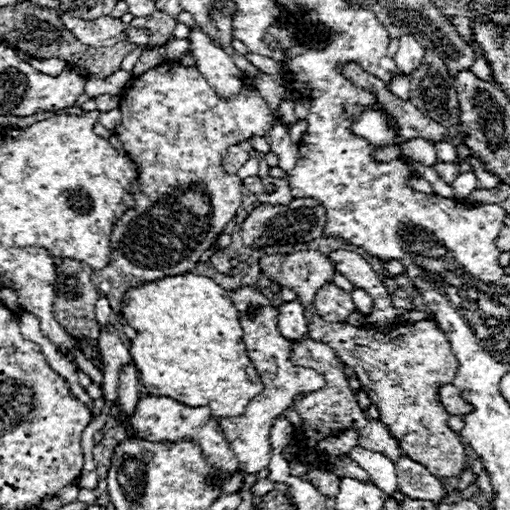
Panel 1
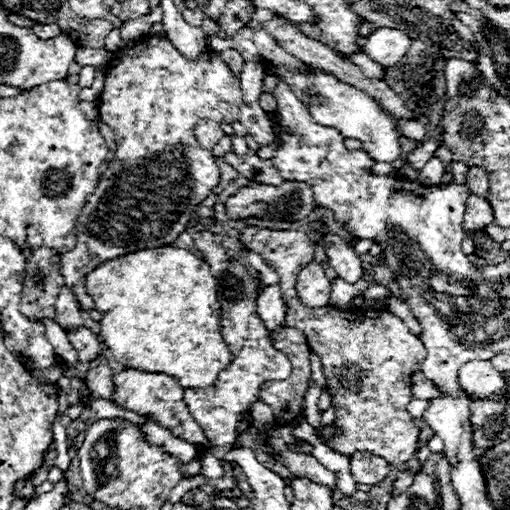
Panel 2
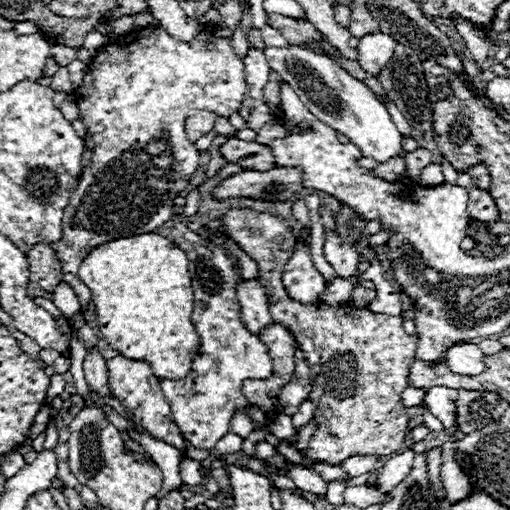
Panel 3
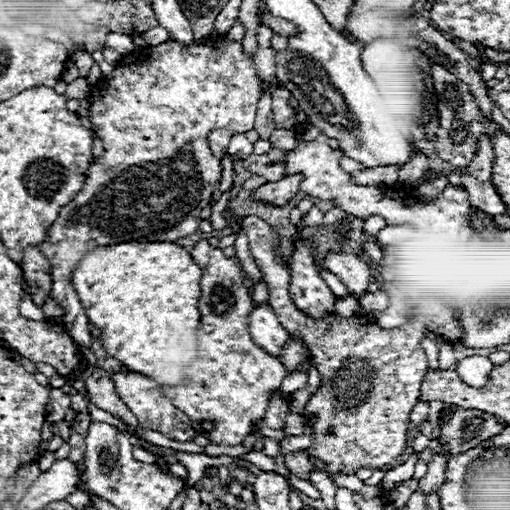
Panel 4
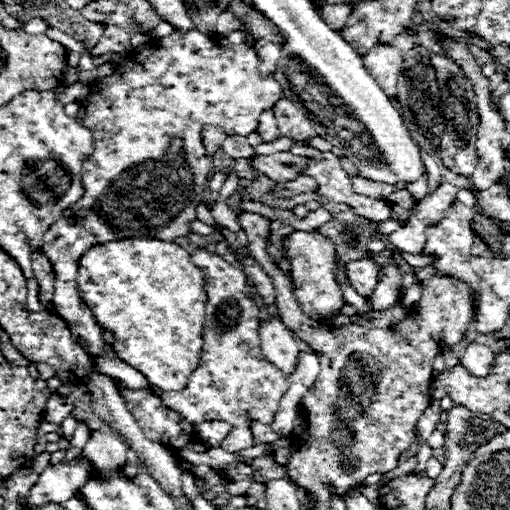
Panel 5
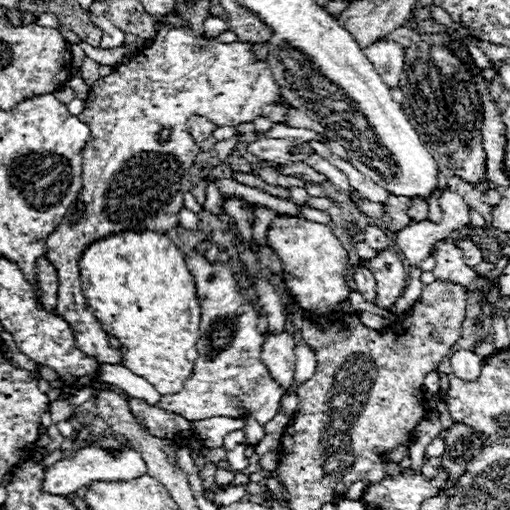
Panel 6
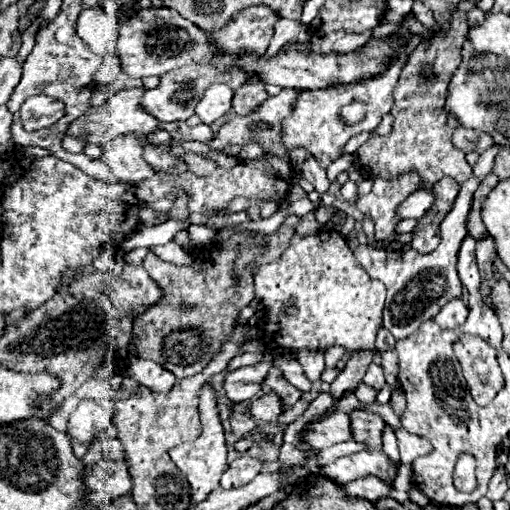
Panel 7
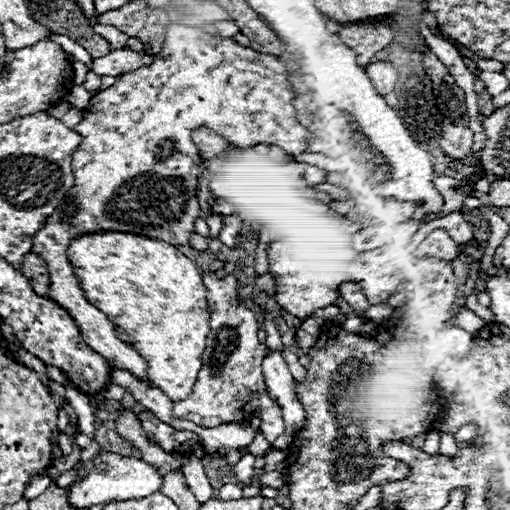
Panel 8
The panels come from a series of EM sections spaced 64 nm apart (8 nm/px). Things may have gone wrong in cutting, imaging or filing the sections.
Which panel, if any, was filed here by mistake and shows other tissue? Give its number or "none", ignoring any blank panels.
7

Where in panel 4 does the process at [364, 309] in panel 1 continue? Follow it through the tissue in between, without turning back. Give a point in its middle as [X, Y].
[349, 308]

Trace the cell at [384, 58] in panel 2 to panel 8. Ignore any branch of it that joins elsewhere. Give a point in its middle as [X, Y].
[384, 76]

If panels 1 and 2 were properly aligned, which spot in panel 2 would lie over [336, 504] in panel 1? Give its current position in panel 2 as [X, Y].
[291, 499]

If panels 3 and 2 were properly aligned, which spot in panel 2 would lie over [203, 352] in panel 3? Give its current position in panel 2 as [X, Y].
[226, 363]

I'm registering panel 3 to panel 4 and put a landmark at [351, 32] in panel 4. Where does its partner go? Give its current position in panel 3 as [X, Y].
[342, 33]

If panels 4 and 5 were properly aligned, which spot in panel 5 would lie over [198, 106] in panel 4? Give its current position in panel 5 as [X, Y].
[194, 102]

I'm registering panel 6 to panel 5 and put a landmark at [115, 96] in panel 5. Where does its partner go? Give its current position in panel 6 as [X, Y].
[113, 92]

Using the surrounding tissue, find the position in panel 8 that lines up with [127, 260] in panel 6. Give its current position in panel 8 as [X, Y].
[131, 262]

